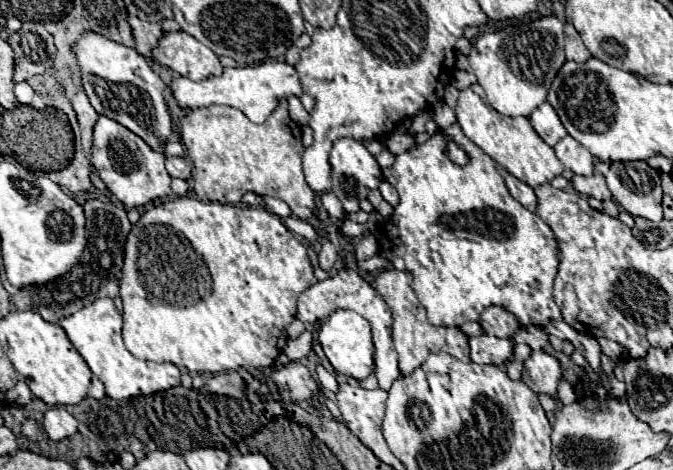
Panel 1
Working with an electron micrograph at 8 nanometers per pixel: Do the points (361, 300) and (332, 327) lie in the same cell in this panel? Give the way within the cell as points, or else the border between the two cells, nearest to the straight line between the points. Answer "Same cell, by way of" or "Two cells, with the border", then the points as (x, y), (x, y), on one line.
Two cells, with the border (320, 323), (331, 316), (333, 312), (342, 309), (349, 309), (363, 316), (371, 325), (375, 349), (374, 372)

